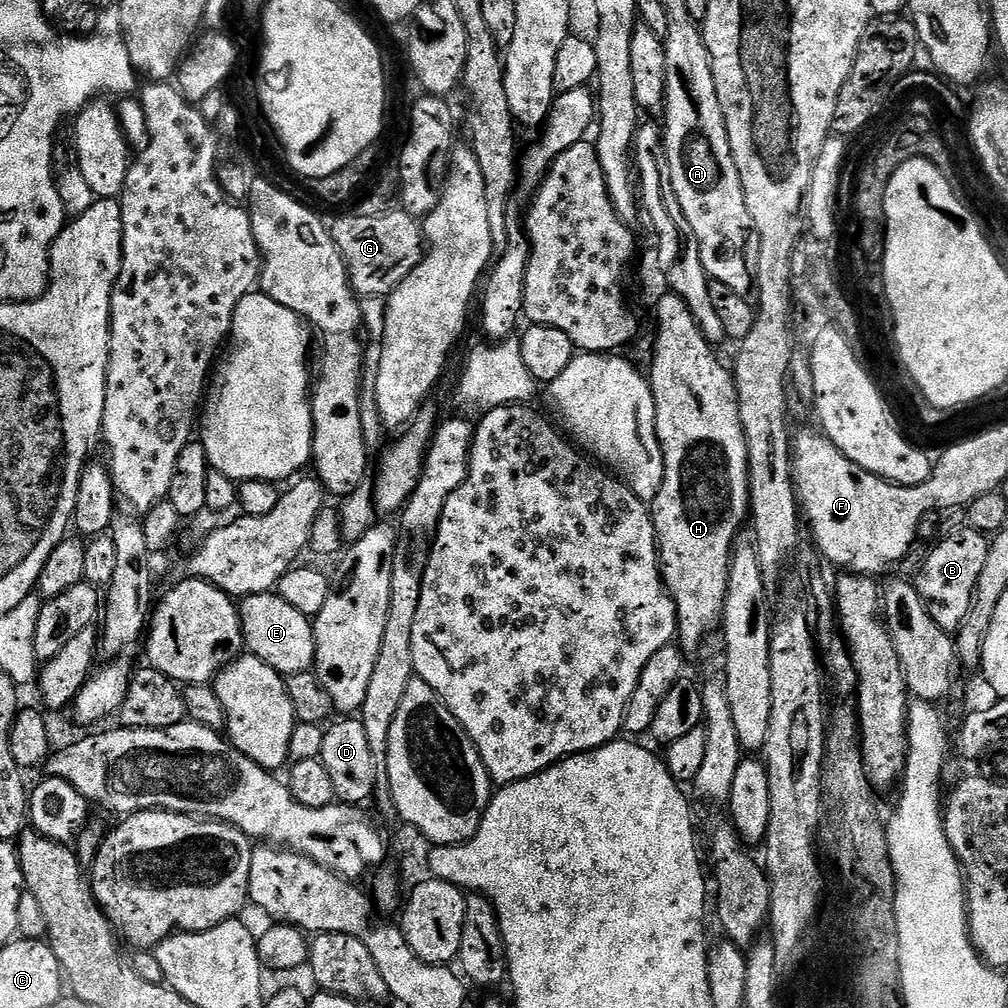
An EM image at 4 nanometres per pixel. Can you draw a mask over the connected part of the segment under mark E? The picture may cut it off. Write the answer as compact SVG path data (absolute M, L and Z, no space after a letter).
M271 591L245 596L239 601L238 615L244 631L244 646L251 655L266 662L273 670L287 678L307 672L316 663L316 643L312 633L313 621L304 616L290 602Z

